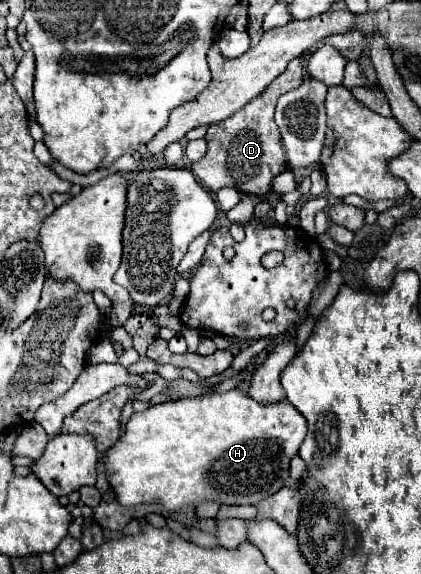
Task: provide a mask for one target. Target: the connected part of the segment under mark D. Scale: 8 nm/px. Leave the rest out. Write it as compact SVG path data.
M303 56L295 58L287 66L287 72L277 76L257 98L253 98L249 104L245 104L227 120L217 122L207 130L205 138L209 142L209 150L199 162L191 164L191 172L209 192L215 194L225 186L231 186L243 194L267 194L273 190L275 176L287 170L287 156L281 144L279 128L273 120L273 112L277 98L281 94L301 86L303 66L305 66Z

